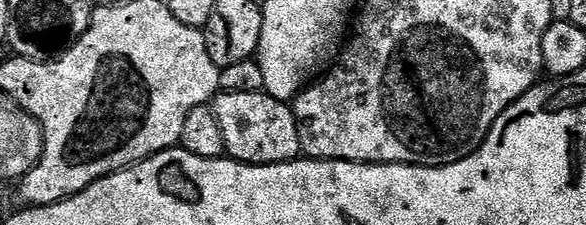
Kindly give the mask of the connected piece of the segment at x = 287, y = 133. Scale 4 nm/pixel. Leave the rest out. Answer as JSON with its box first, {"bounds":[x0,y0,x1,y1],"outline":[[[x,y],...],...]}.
{"bounds":[212,92,302,166],"outline":[[[222,92],[213,99],[212,109],[216,120],[220,120],[220,132],[224,132],[226,154],[235,162],[246,166],[275,166],[281,162],[293,162],[302,154],[300,132],[293,109],[287,103],[276,100],[268,93]]]}

